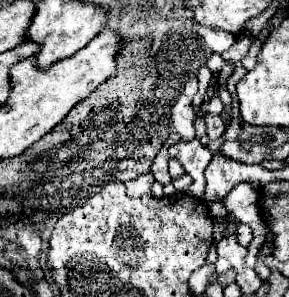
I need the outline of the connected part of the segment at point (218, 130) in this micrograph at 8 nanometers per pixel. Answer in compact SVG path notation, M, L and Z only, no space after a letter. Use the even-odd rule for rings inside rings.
M206 115L204 121L206 121L206 135L208 135L210 141L218 139L224 133L224 129L226 129L220 115Z

